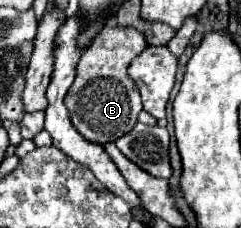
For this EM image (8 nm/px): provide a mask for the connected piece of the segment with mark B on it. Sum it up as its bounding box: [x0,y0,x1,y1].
[65,26,147,142]

